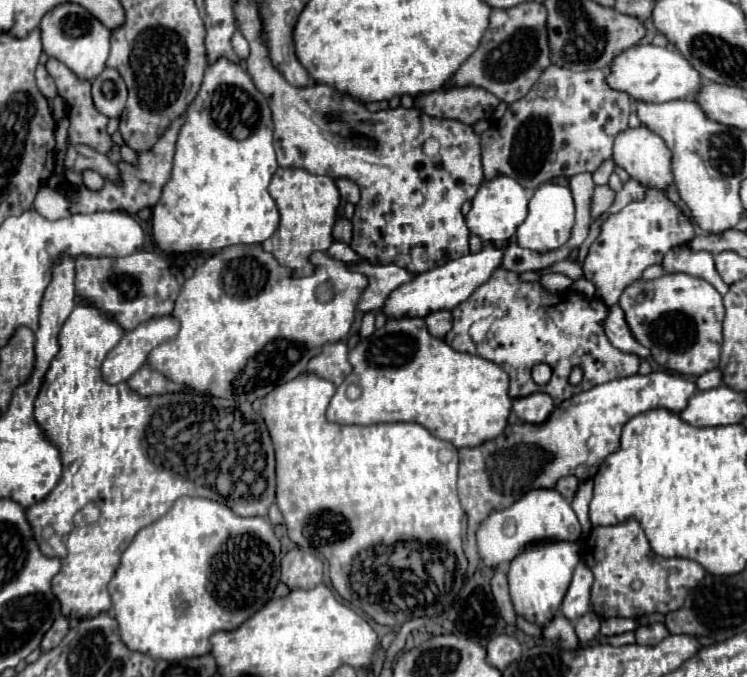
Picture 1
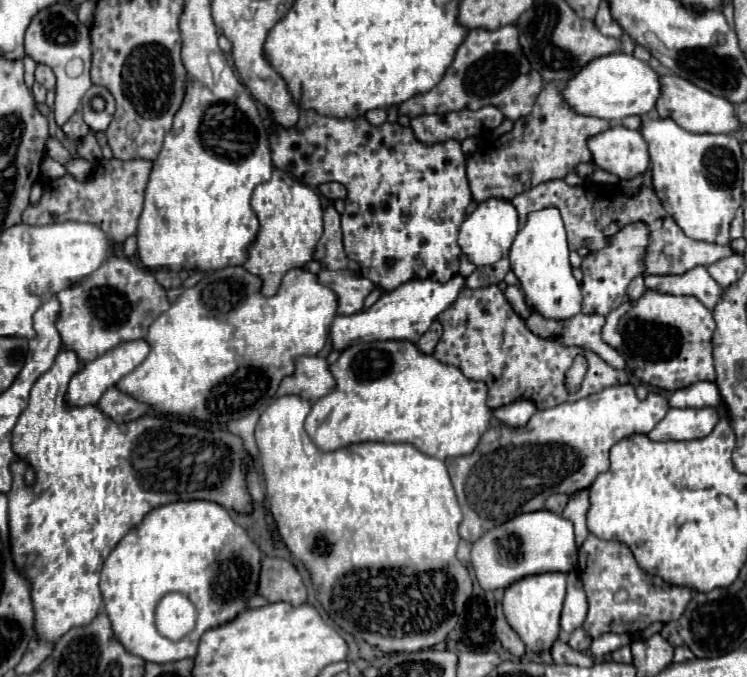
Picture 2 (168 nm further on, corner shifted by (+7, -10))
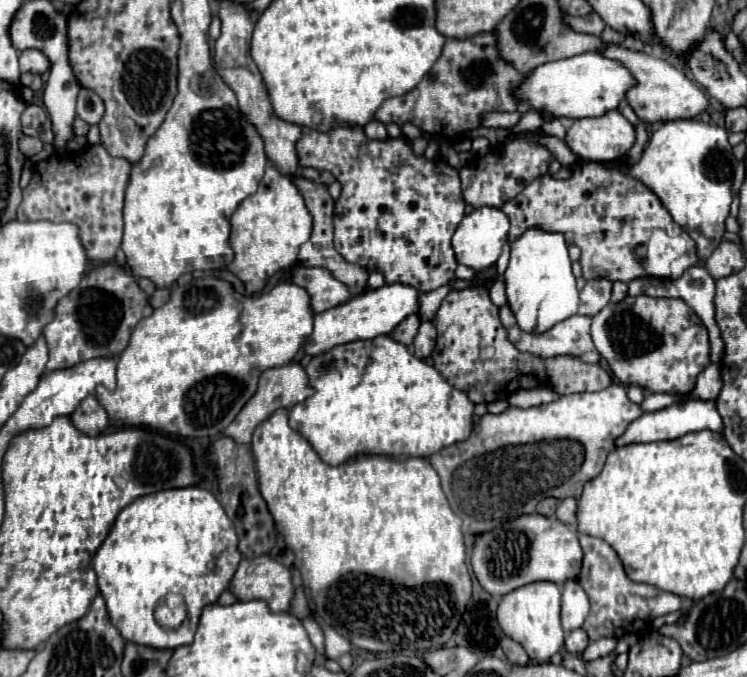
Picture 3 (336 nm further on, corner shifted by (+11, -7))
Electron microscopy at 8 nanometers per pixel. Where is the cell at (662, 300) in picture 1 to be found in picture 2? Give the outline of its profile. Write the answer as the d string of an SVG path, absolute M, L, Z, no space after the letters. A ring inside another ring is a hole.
M646 291L636 301L626 301L618 309L614 309L602 327L602 339L610 347L614 347L624 359L628 371L646 385L676 391L688 387L696 381L715 382L715 367L712 361L712 333L714 333L712 311L708 311L696 297L676 297L658 291Z

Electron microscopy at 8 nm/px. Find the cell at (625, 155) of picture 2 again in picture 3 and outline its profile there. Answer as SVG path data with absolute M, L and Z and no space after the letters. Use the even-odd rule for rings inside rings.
M612 110L600 118L574 120L574 124L566 134L566 144L578 158L584 158L584 160L594 160L594 162L618 160L626 156L630 148L636 144L636 128L618 110Z

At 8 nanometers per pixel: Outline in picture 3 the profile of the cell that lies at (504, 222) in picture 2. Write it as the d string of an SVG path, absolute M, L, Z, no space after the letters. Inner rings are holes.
M488 206L474 208L468 216L462 218L458 230L452 236L452 248L456 252L458 264L470 266L472 270L484 270L496 264L504 244L508 242L508 228L510 228L508 216L500 208L488 208Z

